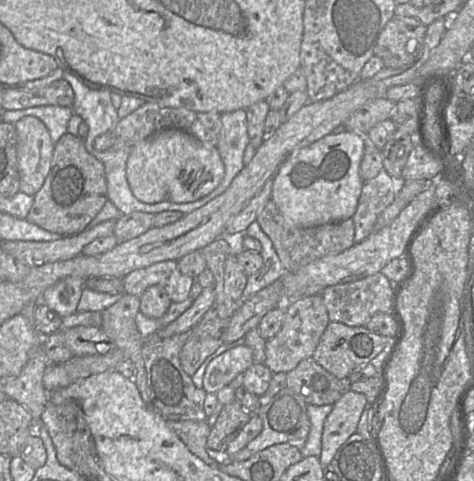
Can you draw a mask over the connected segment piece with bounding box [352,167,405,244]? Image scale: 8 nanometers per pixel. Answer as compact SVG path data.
M384 167L375 178L366 180L353 215L354 241L362 242L373 231L379 214L388 207L401 190L402 179L392 178Z

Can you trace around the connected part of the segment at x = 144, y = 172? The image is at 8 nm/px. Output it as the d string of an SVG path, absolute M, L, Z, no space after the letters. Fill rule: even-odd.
M164 129L131 148L126 176L133 195L143 203L187 203L211 193L224 172L217 147L206 145L182 130Z

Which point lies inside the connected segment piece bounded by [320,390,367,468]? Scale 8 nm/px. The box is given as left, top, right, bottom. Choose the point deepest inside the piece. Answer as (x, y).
(342, 422)

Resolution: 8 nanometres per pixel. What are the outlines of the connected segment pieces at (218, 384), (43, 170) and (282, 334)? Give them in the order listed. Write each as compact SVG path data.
M245 344L224 352L213 359L207 366L204 374L203 389L207 393L217 393L254 363L253 352Z
M23 117L14 126L17 133L19 190L34 197L50 172L55 144L47 127L37 117Z
M321 294L292 300L285 308L285 318L279 332L266 340L266 366L275 374L288 373L308 357L312 357L330 319Z

